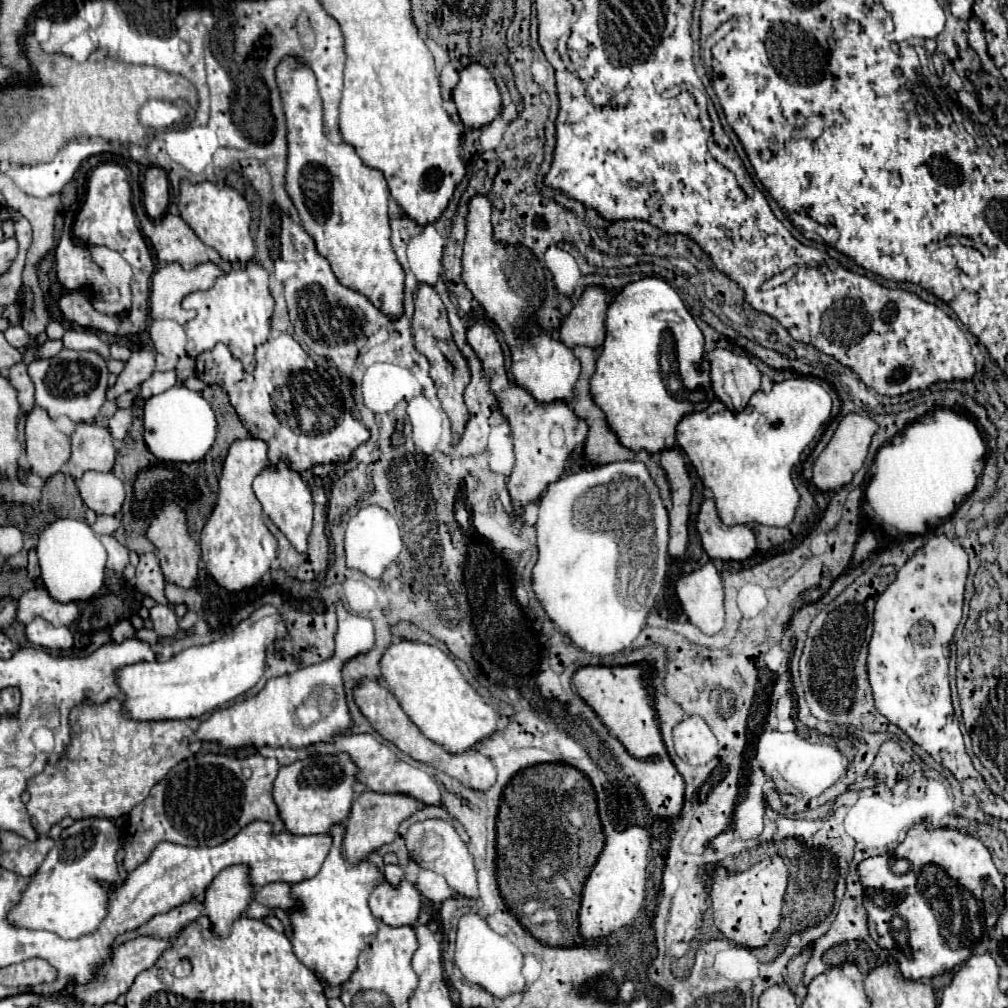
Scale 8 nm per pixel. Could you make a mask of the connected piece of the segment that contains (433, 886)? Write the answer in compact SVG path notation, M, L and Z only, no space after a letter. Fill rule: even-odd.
M421 869L415 881L415 887L421 891L423 897L431 899L433 903L443 903L445 899L449 899L453 895L453 889L447 885L447 881L429 869Z

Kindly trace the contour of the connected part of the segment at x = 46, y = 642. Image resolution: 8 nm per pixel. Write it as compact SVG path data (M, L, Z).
M33 619L27 629L27 639L35 647L45 647L45 649L61 649L67 651L73 647L73 635L67 627L55 627L45 619Z

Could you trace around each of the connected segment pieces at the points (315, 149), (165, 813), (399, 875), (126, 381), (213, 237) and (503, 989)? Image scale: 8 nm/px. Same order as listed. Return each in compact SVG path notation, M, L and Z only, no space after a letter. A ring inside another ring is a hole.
M287 57L277 67L277 85L283 99L285 119L287 119L287 143L289 143L289 159L287 159L287 193L293 199L303 229L315 241L319 255L323 255L337 281L361 295L365 295L381 313L391 319L399 319L403 315L403 269L395 257L395 251L389 241L389 189L381 171L367 167L355 149L347 143L333 145L323 131L323 107L317 91L315 75L311 69L301 65L297 59Z
M207 753L177 763L167 777L153 787L149 799L131 809L131 821L123 839L123 867L133 871L161 841L191 847L219 845L255 819L271 823L273 833L281 833L283 821L271 799L271 783L279 769L277 759L267 759L259 753L243 759ZM243 769L251 769L251 777L245 777Z
M385 865L383 877L385 877L385 881L387 881L389 885L397 887L397 885L401 883L401 879L403 879L403 867L401 867L401 865Z
M147 349L133 351L131 359L125 363L125 369L117 377L117 383L107 389L107 399L115 399L127 391L139 389L139 385L151 377L155 371L155 353Z
M181 181L181 195L179 195L179 215L183 221L195 231L195 235L205 243L211 245L223 261L239 261L245 263L253 257L255 245L251 239L249 223L251 223L251 211L243 195L231 187L217 187L215 183L197 183L189 185L187 181Z
M465 913L457 925L457 947L455 947L455 965L465 975L469 983L475 983L489 991L497 999L505 999L513 993L525 989L525 977L521 973L523 953L509 939L495 933L487 921L477 913Z

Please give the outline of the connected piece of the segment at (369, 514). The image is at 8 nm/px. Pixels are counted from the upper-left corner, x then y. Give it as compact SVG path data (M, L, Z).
M369 505L369 507L359 509L359 513L351 517L347 525L347 535L345 535L345 555L347 555L349 567L359 569L373 579L379 579L385 567L399 557L401 547L403 547L403 541L401 541L399 527L385 509L377 505Z

